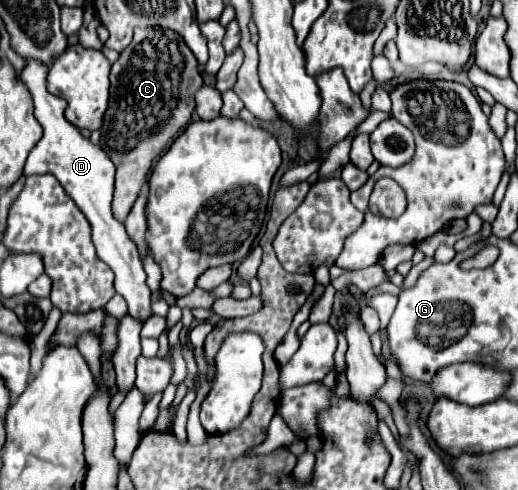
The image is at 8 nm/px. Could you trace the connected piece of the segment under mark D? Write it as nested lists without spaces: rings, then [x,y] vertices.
[[[25,58],[25,66],[19,74],[23,84],[27,86],[31,100],[33,100],[33,114],[37,122],[43,126],[43,138],[35,144],[31,150],[27,164],[25,164],[25,176],[31,174],[53,174],[59,184],[65,188],[65,192],[73,198],[73,202],[83,210],[85,218],[89,220],[93,228],[93,244],[97,250],[97,256],[109,264],[109,268],[115,274],[115,290],[121,294],[129,304],[129,316],[147,322],[151,312],[151,290],[145,284],[145,270],[141,266],[137,244],[129,238],[125,232],[123,222],[119,222],[111,212],[111,200],[113,200],[113,176],[115,166],[111,158],[95,146],[91,140],[83,138],[81,132],[67,122],[63,116],[67,102],[47,90],[47,66],[43,62],[37,62],[35,58]]]

